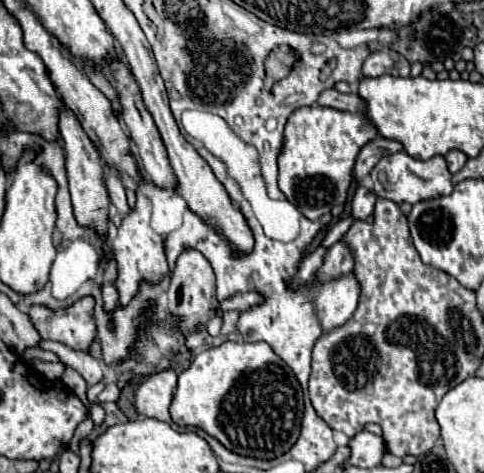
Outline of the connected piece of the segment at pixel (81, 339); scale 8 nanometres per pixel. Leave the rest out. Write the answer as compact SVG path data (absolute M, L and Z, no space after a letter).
M84 296L84 298L76 300L72 306L64 308L64 310L52 310L52 308L48 308L48 306L30 306L28 316L30 316L34 328L38 330L38 334L40 334L44 340L62 342L62 344L70 346L72 350L82 350L82 352L86 352L88 346L92 344L92 340L96 338L94 298L92 298L92 296Z

